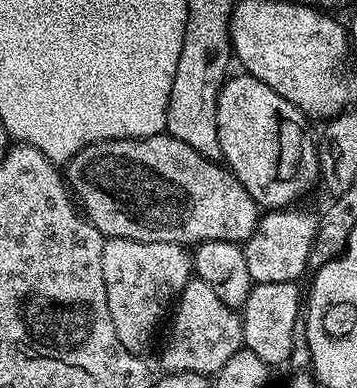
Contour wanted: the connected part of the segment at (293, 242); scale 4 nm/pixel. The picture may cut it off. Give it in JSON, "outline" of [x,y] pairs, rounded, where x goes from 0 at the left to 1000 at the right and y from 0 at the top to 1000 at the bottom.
{"outline":[[[838,536],[765,539],[728,557],[709,606],[681,631],[686,680],[711,732],[835,727],[838,711],[863,701],[860,670],[882,624],[888,559],[866,541]]]}

